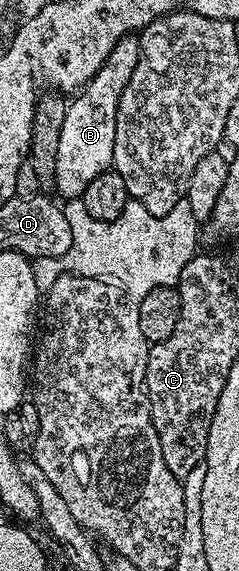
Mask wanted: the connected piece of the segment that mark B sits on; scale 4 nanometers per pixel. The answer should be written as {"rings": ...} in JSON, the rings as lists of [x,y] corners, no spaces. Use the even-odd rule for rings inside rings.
{"rings":[[[125,37],[116,43],[102,68],[85,84],[85,87],[65,106],[62,130],[58,137],[55,192],[68,201],[81,198],[86,187],[103,171],[109,170],[114,151],[114,136],[117,132],[118,101],[133,76],[140,60],[140,42],[134,37]]]}

